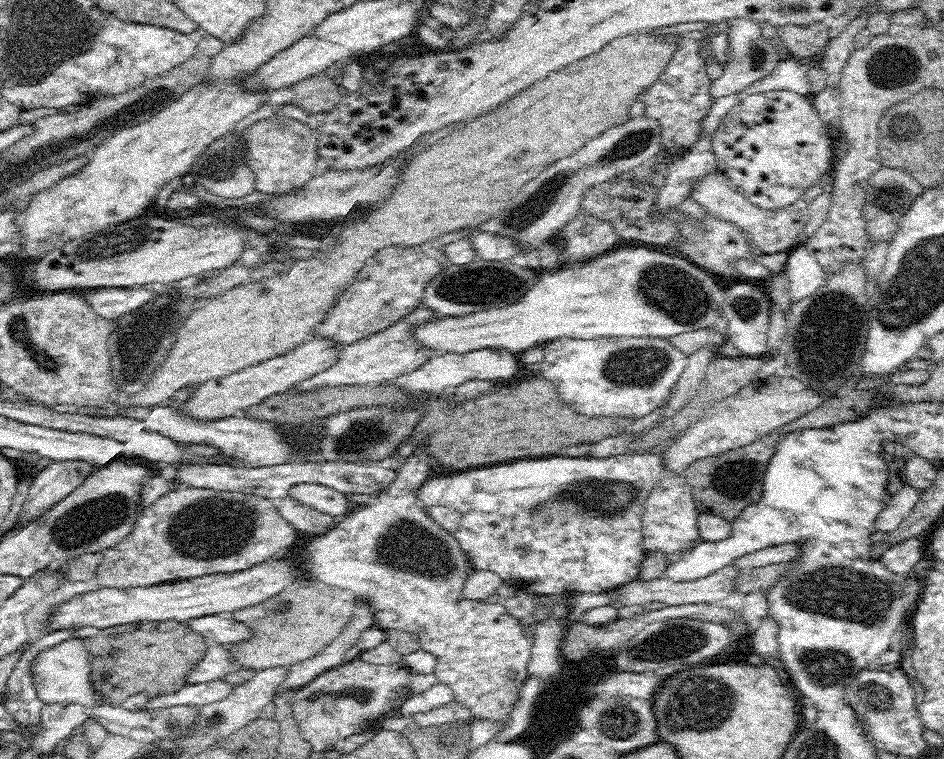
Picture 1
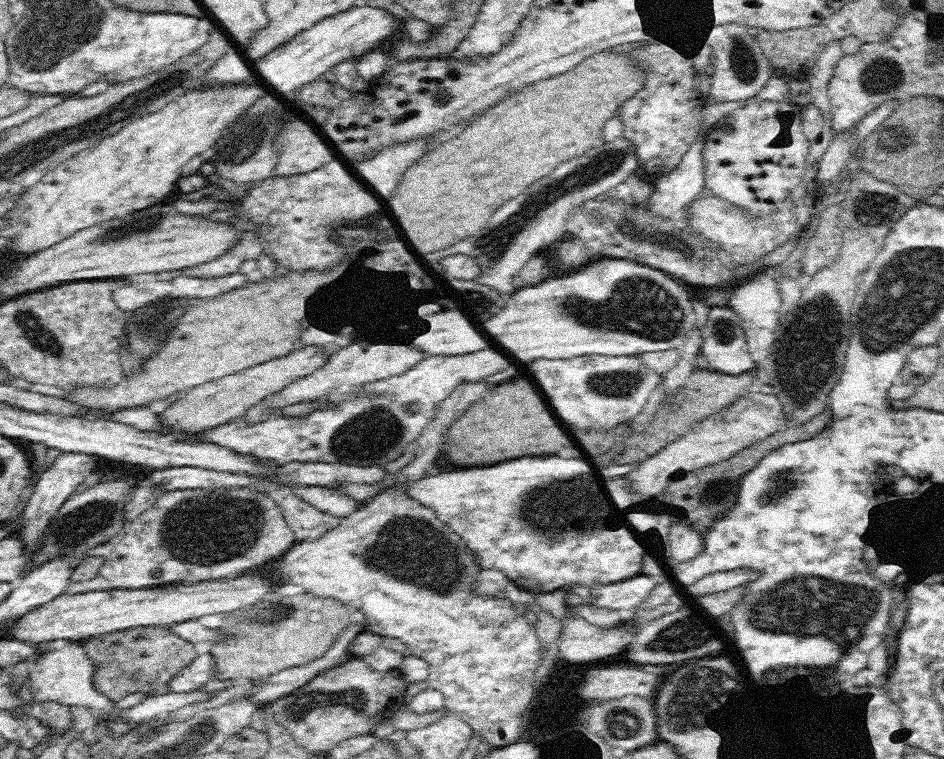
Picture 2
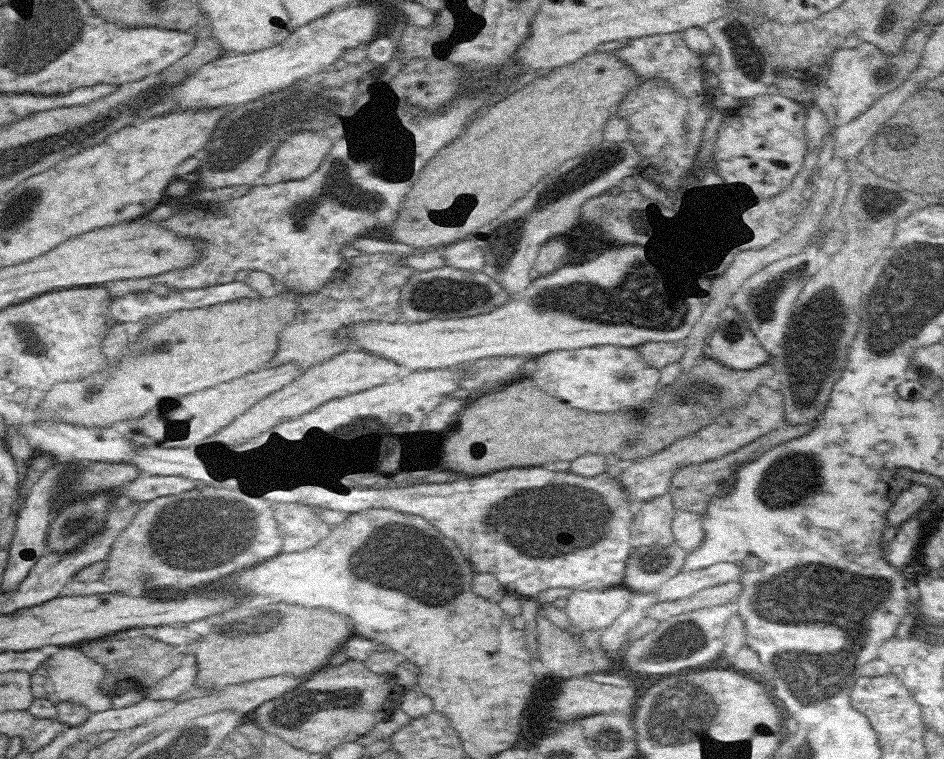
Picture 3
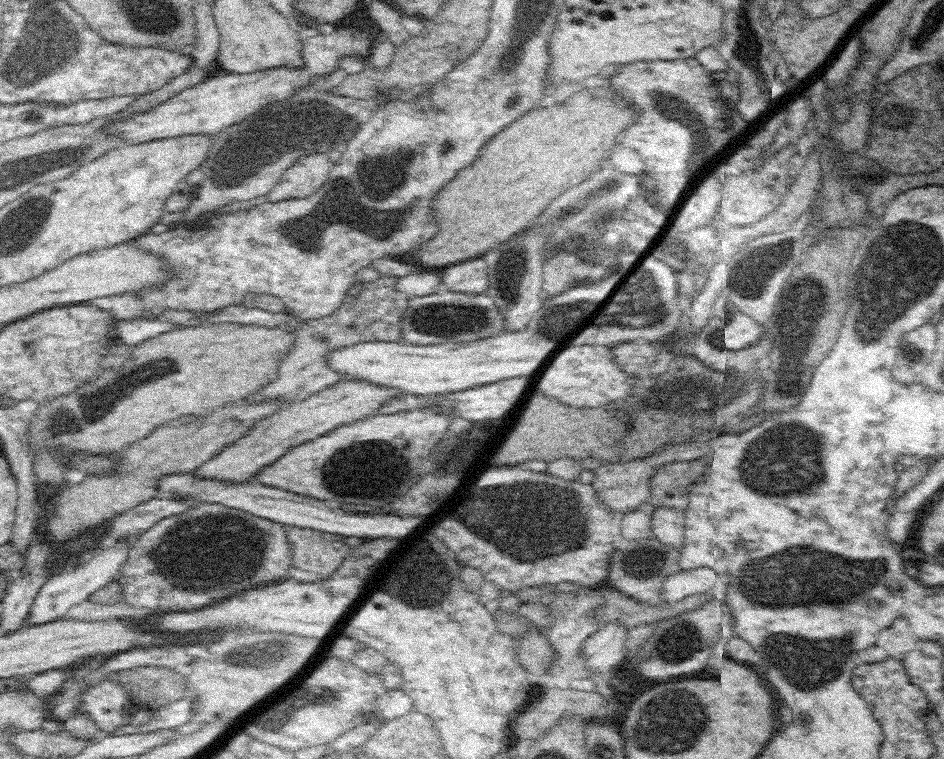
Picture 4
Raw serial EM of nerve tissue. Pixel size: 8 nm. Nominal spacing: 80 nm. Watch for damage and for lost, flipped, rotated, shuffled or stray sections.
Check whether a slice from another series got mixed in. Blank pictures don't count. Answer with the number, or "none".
none

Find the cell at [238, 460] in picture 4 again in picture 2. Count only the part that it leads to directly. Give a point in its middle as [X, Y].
[384, 357]

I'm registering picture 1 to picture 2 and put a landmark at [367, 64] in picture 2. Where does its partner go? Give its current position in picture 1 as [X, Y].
[371, 61]

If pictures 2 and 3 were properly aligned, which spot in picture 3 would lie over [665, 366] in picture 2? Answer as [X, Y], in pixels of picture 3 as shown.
[676, 357]

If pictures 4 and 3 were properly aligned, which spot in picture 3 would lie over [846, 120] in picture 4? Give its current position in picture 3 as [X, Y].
[858, 143]

